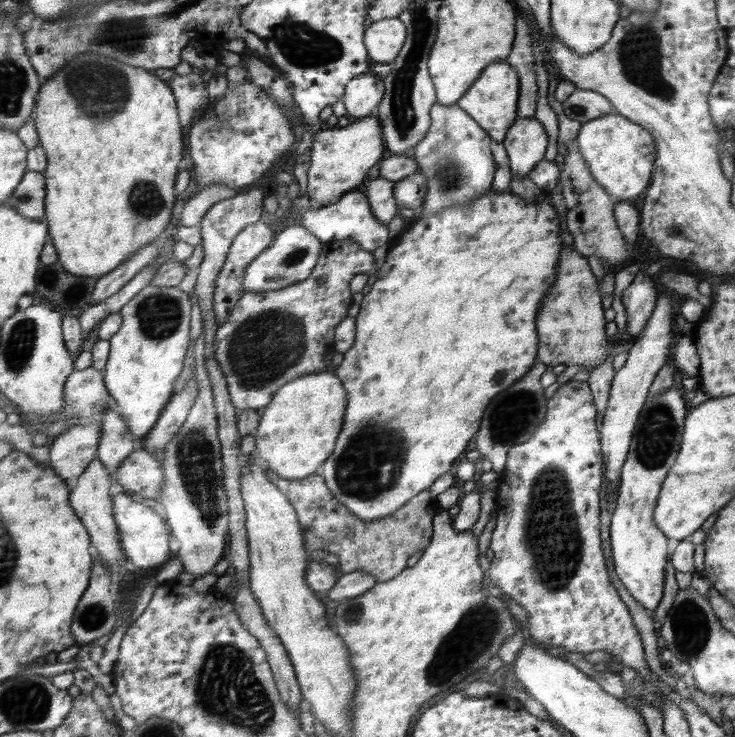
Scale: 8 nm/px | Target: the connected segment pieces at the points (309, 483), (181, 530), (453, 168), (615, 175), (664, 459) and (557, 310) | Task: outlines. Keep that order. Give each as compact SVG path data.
M268 471L268 478L287 495L295 507L306 536L307 549L336 554L344 574L364 570L375 578L376 583L390 581L406 569L406 560L412 556L414 548L418 550L430 545L430 524L435 522L436 513L440 509L437 497L430 490L423 490L411 498L390 517L364 522L335 498L322 476L312 474L310 477L292 480Z
M204 331L197 339L193 352L198 397L180 430L164 447L162 470L165 484L158 502L168 526L171 526L172 536L180 542L177 556L182 561L182 572L201 578L213 572L214 564L224 552L228 534L228 506L227 492L222 488L226 483L222 482L223 454L220 454L219 432L216 432L216 412L212 408L212 384L204 364Z
M434 104L430 109L431 123L426 136L414 147L414 156L411 158L418 162L418 174L422 174L427 179L427 198L424 200L419 211L419 216L438 214L440 210L452 209L454 206L466 206L474 202L476 198L482 197L492 188L494 182L494 172L497 170L497 163L494 162L491 153L493 139L479 123L475 121L457 104L452 106L442 106Z
M616 112L585 122L574 140L574 145L588 164L594 180L610 196L614 196L616 201L636 199L638 194L642 194L649 187L648 182L654 180L652 168L655 168L657 152L651 149L650 152L641 154L640 148L650 146L654 149L655 136L639 126L639 123L632 122Z
M676 385L658 397L648 398L643 411L639 414L639 420L635 424L634 436L631 437L630 452L622 469L617 504L610 522L610 548L612 548L615 572L622 584L626 586L626 590L630 592L634 600L637 600L637 604L652 613L654 608L658 607L658 602L662 600L666 566L668 566L668 558L671 557L668 554L667 535L655 522L654 514L664 481L667 480L667 474L670 473L676 462L676 454L680 448L680 436L684 432L684 416L686 416L686 406L684 406L682 394L678 392Z
M564 249L559 260L559 276L556 288L548 294L548 302L538 316L539 360L546 366L583 365L585 372L595 370L608 355L608 342L604 334L604 310L596 290L596 278L588 266L588 260L576 249Z

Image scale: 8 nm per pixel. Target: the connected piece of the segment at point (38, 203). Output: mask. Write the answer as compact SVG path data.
M28 171L26 177L16 189L14 196L6 204L16 208L26 218L44 220L47 216L48 184L45 173Z

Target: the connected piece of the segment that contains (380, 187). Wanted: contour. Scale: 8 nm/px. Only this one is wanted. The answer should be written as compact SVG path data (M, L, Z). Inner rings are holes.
M374 178L367 186L367 198L370 200L371 210L380 223L388 226L390 220L396 218L398 207L394 200L394 182L384 178Z

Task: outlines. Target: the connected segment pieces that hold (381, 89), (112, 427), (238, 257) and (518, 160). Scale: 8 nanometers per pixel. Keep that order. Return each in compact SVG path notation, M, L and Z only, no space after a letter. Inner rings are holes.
M360 74L347 85L342 100L349 114L361 119L375 112L385 94L386 86L381 76Z
M108 409L99 420L102 424L102 435L96 457L113 475L126 457L139 445L126 421L118 417L115 410Z
M256 221L248 225L239 236L232 241L230 252L227 254L227 262L219 272L219 278L215 282L215 317L221 326L226 317L236 306L238 299L244 292L244 271L246 266L260 256L260 252L266 249L273 241L275 233L262 221Z
M535 116L518 118L502 144L507 151L511 173L526 178L544 158L548 136Z

